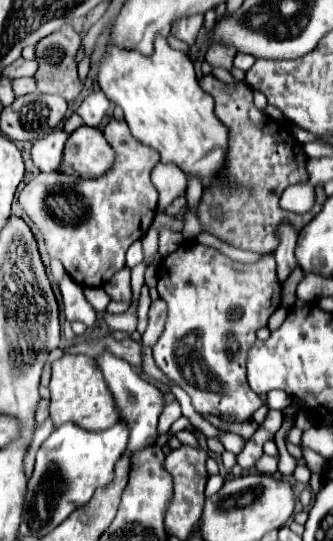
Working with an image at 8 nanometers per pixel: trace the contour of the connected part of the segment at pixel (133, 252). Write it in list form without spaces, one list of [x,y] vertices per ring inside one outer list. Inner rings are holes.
[[[134,242],[130,248],[128,248],[128,254],[126,254],[126,262],[128,262],[128,268],[134,268],[138,266],[140,262],[144,260],[144,250],[142,250],[142,242]]]

